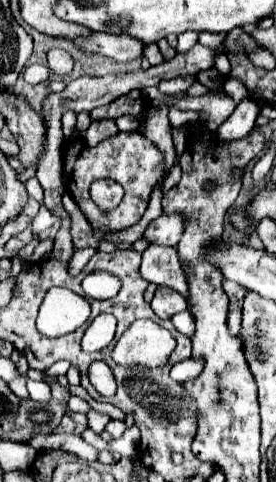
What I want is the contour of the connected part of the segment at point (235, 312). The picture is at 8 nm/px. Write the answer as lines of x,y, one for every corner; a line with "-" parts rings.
223,281
223,289
229,297
229,331
233,335
239,335
241,329
241,307
243,307
243,297
247,297
249,289
243,289
243,285
235,285
233,281

